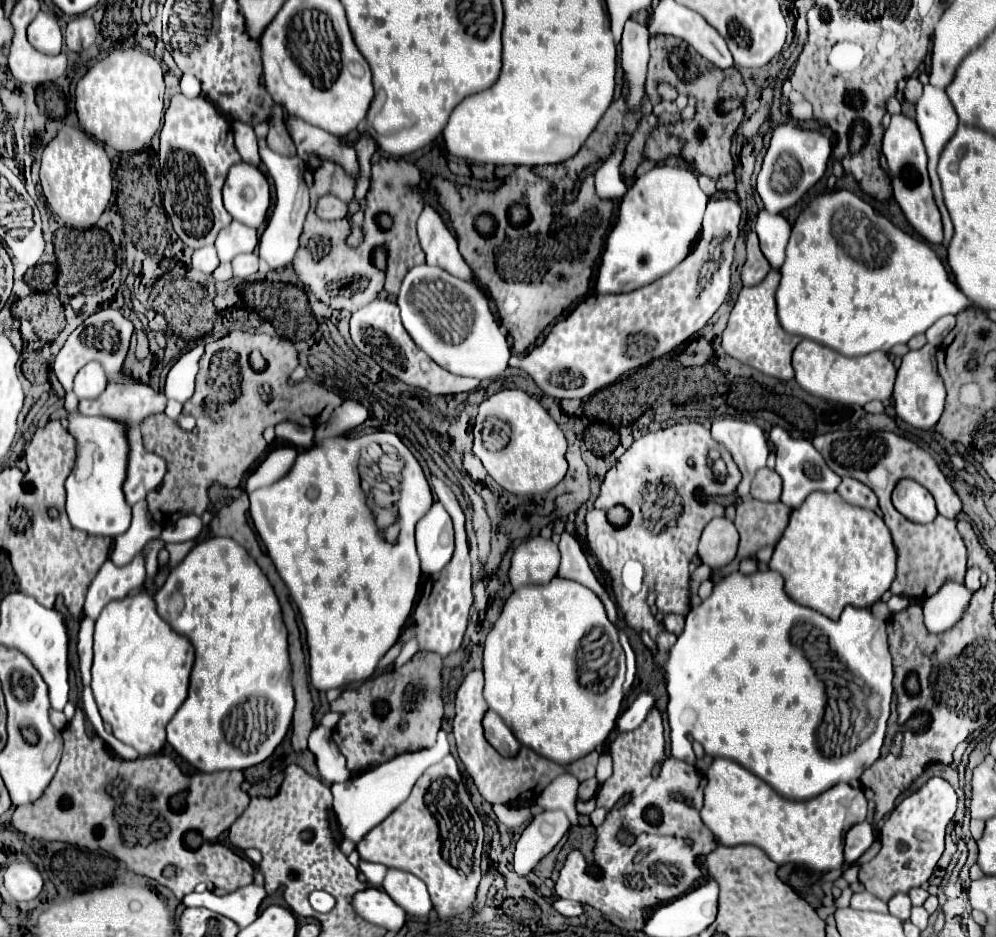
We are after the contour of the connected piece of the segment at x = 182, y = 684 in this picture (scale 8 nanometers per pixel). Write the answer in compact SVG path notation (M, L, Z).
M141 593L137 597L111 601L101 611L95 621L95 659L91 667L91 689L103 721L111 725L111 731L119 741L135 747L139 755L155 755L165 745L165 725L181 707L181 701L187 697L193 659L193 645L187 637L171 631L171 627L157 615L151 595Z

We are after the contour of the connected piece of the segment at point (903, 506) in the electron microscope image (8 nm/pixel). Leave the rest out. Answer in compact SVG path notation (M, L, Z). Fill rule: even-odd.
M901 479L893 489L895 509L913 523L929 523L937 517L931 493L913 479Z

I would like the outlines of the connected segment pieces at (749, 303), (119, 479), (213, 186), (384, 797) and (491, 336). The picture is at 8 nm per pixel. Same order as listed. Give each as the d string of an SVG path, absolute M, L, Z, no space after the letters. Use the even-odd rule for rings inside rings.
M771 269L769 275L753 287L743 287L739 291L737 303L731 309L729 323L723 331L723 349L727 355L759 369L761 373L775 377L779 381L793 379L793 367L791 367L791 353L795 345L801 341L801 337L793 337L787 333L779 321L777 321L777 305L775 305L775 289L779 285L779 271Z
M67 393L65 409L69 411L69 433L77 441L77 461L65 481L69 521L75 529L91 535L123 535L131 525L131 507L123 495L129 457L127 423L111 417L83 417L75 411L75 407L75 393Z
M177 93L165 111L159 139L159 181L163 207L175 233L191 249L213 245L219 229L231 223L231 215L225 211L221 201L221 187L229 167L241 161L241 155L233 145L231 123L203 95L187 99L183 93Z
M439 731L433 747L419 749L413 753L403 753L387 763L377 765L375 769L371 769L359 777L351 777L343 783L331 785L333 811L335 811L343 837L347 837L351 841L361 841L363 835L367 835L375 827L375 823L381 823L381 811L393 811L395 807L399 807L409 797L415 781L423 775L423 771L427 767L439 763L447 753L449 753L449 743L445 737L445 731Z
M417 265L405 275L399 297L397 297L397 305L401 309L401 319L403 319L407 333L411 335L411 339L439 367L451 371L453 375L467 375L467 377L477 377L477 379L495 379L507 369L511 349L507 345L505 335L499 331L499 325L489 309L487 299L477 291L475 285L471 285L467 281L459 281L457 277L451 277L447 271L443 271L439 267ZM415 281L447 281L447 285L455 285L455 289L459 289L459 293L463 293L463 297L467 297L467 305L471 305L471 333L467 333L467 337L463 337L463 341L459 341L459 345L447 345L447 341L443 341L443 337L435 337L435 333L431 333L431 329L427 329L427 321L423 321L423 317L419 317L419 309L415 309L415 305L411 305L411 289L415 289Z

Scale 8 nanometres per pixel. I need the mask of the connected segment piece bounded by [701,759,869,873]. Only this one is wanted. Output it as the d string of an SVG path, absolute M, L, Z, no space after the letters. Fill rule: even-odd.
M715 759L707 769L707 787L705 787L705 805L701 809L703 823L713 831L715 839L721 845L755 845L761 847L769 859L777 865L791 867L807 867L827 873L831 869L843 867L843 831L849 830L855 823L867 819L867 799L863 791L853 789L847 783L839 783L825 793L807 799L807 801L791 801L775 793L765 781L755 777L751 771L743 769L739 763L731 759Z

